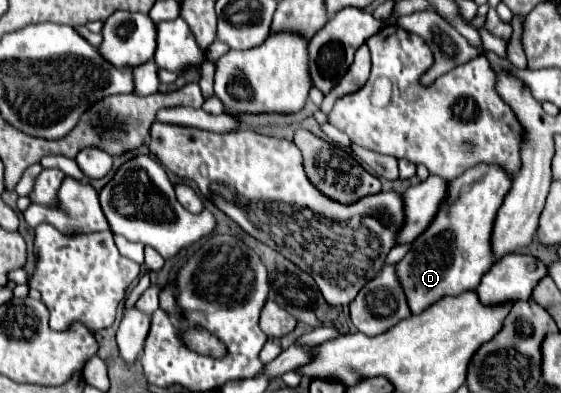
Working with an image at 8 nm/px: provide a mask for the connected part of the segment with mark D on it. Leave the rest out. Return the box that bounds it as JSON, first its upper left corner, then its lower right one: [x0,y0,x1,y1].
[396,164,512,314]

